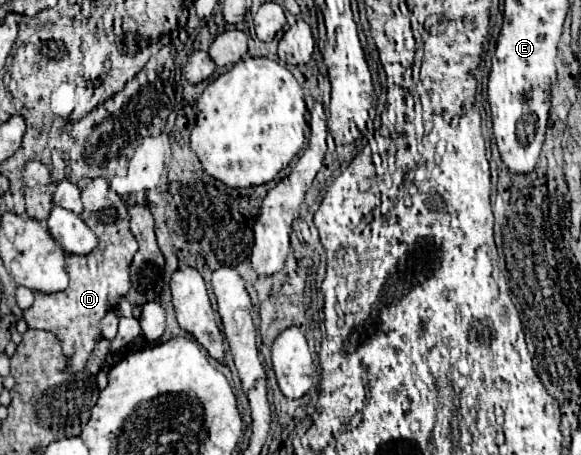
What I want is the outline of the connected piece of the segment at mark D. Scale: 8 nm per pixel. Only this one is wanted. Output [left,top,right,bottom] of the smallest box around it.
[23,178,139,372]

